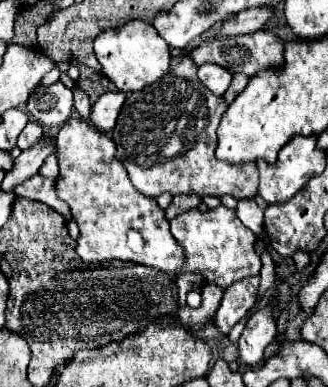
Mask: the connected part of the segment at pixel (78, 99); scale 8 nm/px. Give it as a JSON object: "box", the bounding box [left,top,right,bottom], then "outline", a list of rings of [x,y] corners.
{"box":[72,86,90,118],"outline":[[[76,86],[72,92],[74,92],[74,108],[76,108],[76,112],[78,112],[82,118],[88,118],[88,114],[90,114],[88,94],[86,94],[82,88],[78,88],[78,86]]]}

